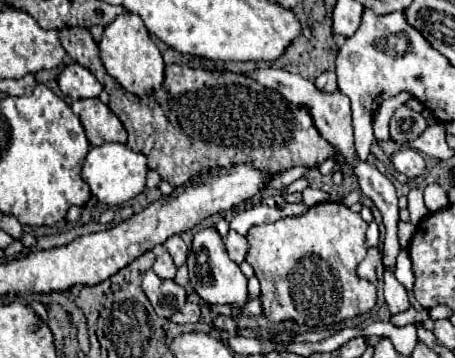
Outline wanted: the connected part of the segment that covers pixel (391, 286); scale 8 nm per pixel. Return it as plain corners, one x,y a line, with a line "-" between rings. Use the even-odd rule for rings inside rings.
388,269
384,271
384,299
390,307
390,313
400,313
400,311
406,311
410,307
406,289
398,283
394,273

